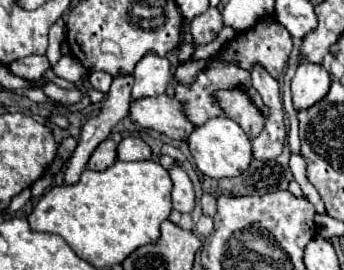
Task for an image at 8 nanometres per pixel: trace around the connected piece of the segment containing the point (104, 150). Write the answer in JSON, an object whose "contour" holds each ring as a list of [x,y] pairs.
{"contour":[[[104,139],[88,159],[88,169],[104,171],[116,161],[116,143],[112,139]]]}

